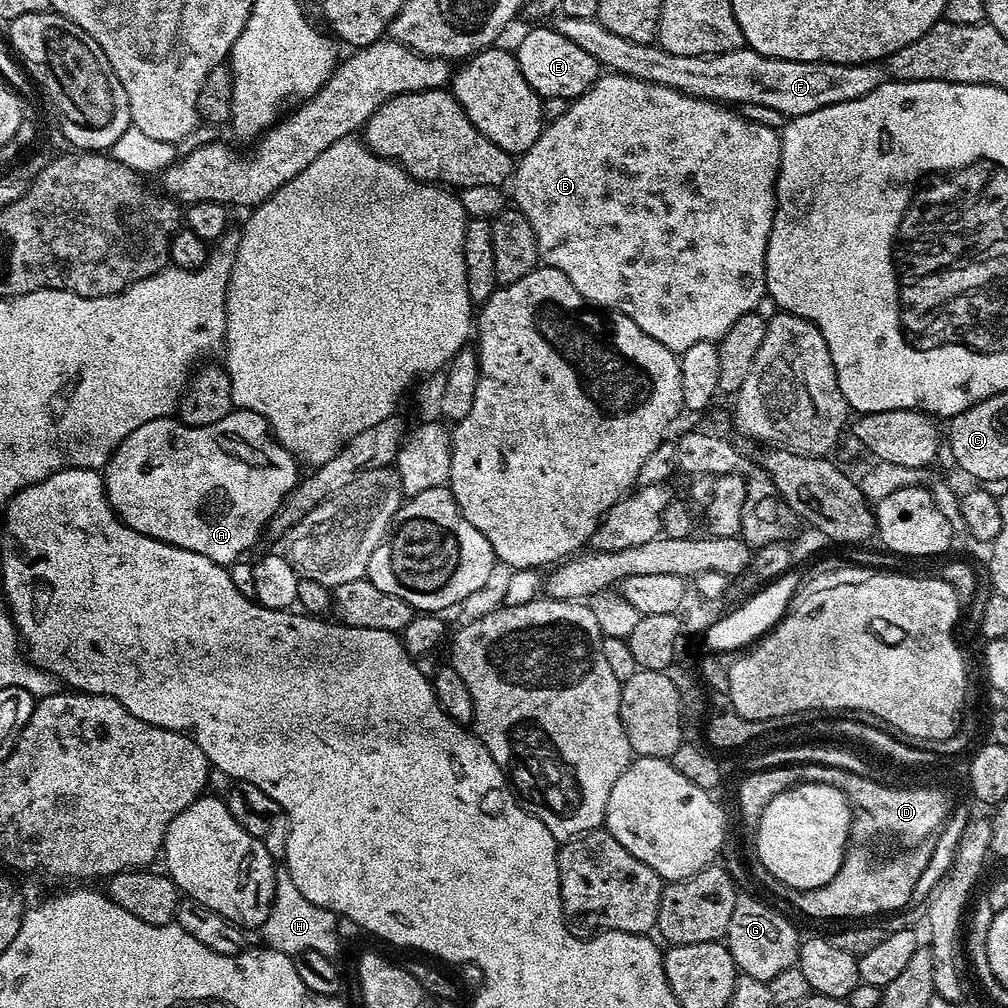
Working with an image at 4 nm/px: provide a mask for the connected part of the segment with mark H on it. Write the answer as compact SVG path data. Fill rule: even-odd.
M279 865L275 874L275 897L272 899L270 914L260 927L263 943L279 952L295 956L304 951L316 951L328 957L335 957L339 946L342 946L337 934L337 913L315 906L307 901L290 877L287 865Z

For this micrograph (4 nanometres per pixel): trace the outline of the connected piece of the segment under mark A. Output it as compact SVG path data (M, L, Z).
M236 408L230 414L226 414L226 418L222 418L222 422L214 422L210 426L193 428L172 416L159 416L157 420L146 422L143 426L138 426L138 430L134 430L116 447L112 457L104 465L102 475L110 506L116 511L117 518L126 526L130 526L130 530L138 530L138 534L158 538L162 542L166 542L170 546L178 546L182 550L194 550L194 554L202 554L214 562L231 566L245 555L244 551L247 548L252 548L259 542L260 535L262 537L265 535L268 521L275 518L276 511L280 509L285 498L292 493L297 480L301 479L302 472L299 470L301 471L296 457L290 455L280 445L280 441L272 435L271 428L263 418L245 408Z

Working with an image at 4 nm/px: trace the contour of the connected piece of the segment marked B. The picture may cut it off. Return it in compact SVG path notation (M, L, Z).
M617 72L601 75L591 88L571 101L562 118L550 120L540 131L539 138L515 161L510 177L510 196L515 207L530 222L534 238L538 238L541 261L547 267L562 270L570 278L574 290L582 294L589 304L610 312L621 312L630 318L650 338L662 342L672 352L684 352L694 342L707 340L718 342L742 318L742 314L754 312L758 302L766 294L764 263L768 235L776 213L776 175L780 169L780 132L770 126L758 126L740 116L739 111L715 100L702 100L687 96L670 86L654 82L642 82L638 78L623 76Z

